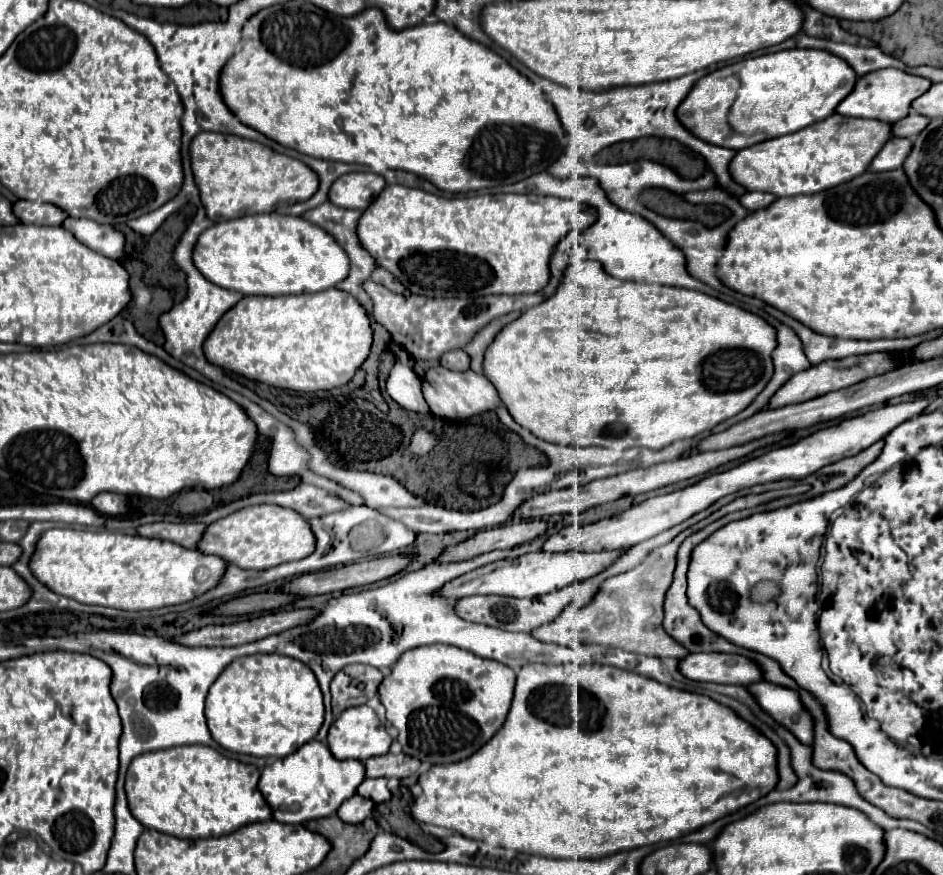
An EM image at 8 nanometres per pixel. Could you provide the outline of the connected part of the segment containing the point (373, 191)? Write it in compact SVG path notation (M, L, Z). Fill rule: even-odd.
M347 173L331 185L329 201L337 207L363 211L385 185L385 179L375 173Z

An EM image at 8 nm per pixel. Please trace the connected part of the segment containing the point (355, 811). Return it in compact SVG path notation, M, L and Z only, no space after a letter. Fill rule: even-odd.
M355 795L355 797L351 797L349 801L345 801L345 803L341 805L341 809L337 809L337 815L339 815L341 821L355 825L355 823L365 821L365 819L371 815L373 807L375 807L373 801Z

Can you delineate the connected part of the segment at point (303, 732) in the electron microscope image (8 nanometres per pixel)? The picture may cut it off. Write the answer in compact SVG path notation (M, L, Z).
M249 655L229 663L211 685L205 717L211 737L229 751L287 757L317 735L323 723L323 695L305 663L285 655Z

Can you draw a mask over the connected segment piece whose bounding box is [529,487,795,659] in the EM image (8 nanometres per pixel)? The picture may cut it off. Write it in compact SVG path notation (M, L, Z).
M787 487L787 489L767 491L767 493L759 493L759 495L737 497L735 501L727 503L719 511L711 513L707 519L703 519L697 525L679 533L667 545L653 549L653 553L649 553L645 557L645 561L641 561L633 569L619 573L617 577L605 579L605 583L601 583L601 589L581 609L575 607L575 603L569 603L563 609L563 613L559 613L551 623L545 623L545 625L537 627L535 631L529 631L529 635L537 637L543 643L557 643L557 645L565 645L565 647L573 647L577 643L597 643L597 645L609 645L609 647L617 647L617 649L625 649L625 651L641 653L641 655L649 655L649 657L675 657L675 659L685 657L689 651L685 647L681 647L673 637L669 637L661 625L663 601L665 601L665 593L673 581L675 555L677 555L681 541L685 541L685 537L689 537L689 533L703 529L705 525L721 519L727 513L733 513L739 509L749 509L749 507L785 497L785 495L793 495L793 491L795 491L795 487Z

